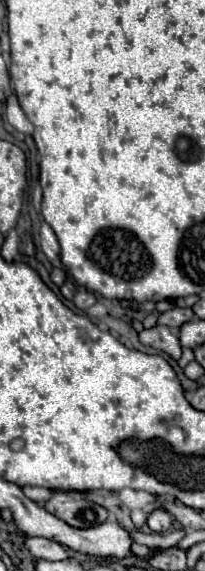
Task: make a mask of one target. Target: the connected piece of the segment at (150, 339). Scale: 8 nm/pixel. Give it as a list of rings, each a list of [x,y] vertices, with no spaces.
[[[155,325],[151,329],[143,329],[139,333],[139,341],[143,345],[149,345],[157,351],[163,351],[167,355],[171,355],[173,359],[179,359],[181,357],[181,345],[179,345],[179,339],[177,335],[165,327],[165,325]]]

